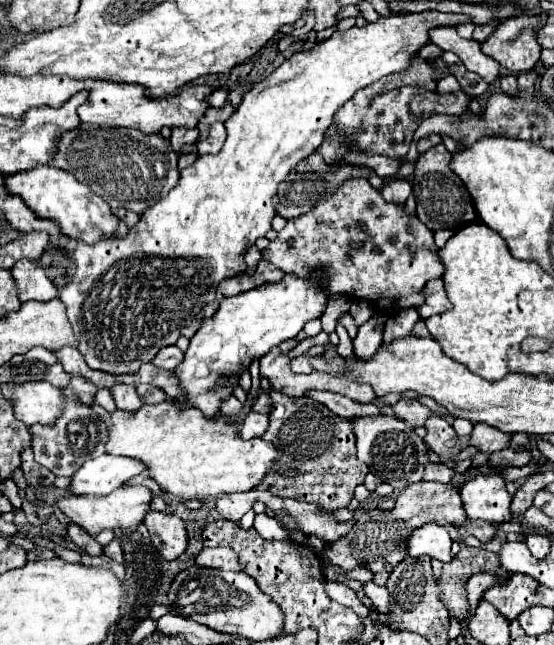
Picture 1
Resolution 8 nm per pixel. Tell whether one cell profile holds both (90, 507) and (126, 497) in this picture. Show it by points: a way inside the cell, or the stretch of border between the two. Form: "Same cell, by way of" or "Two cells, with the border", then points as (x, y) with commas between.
Same cell, by way of (108, 507)

